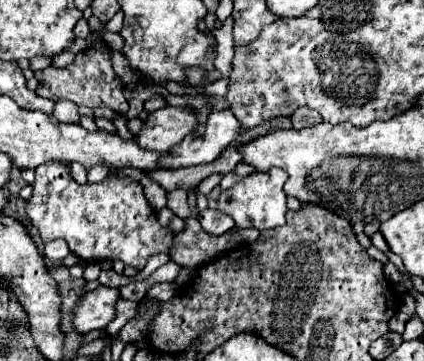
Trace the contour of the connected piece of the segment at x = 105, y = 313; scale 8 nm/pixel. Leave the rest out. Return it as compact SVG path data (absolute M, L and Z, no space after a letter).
M100 285L98 289L86 293L72 315L72 327L78 333L88 333L92 329L104 329L114 319L114 305L120 297L118 289Z

